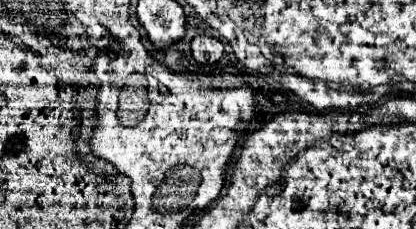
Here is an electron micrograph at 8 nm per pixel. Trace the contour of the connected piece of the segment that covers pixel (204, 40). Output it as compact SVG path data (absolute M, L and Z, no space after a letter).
M200 34L192 40L192 58L198 64L216 64L220 62L222 54L224 54L224 44L216 38Z

